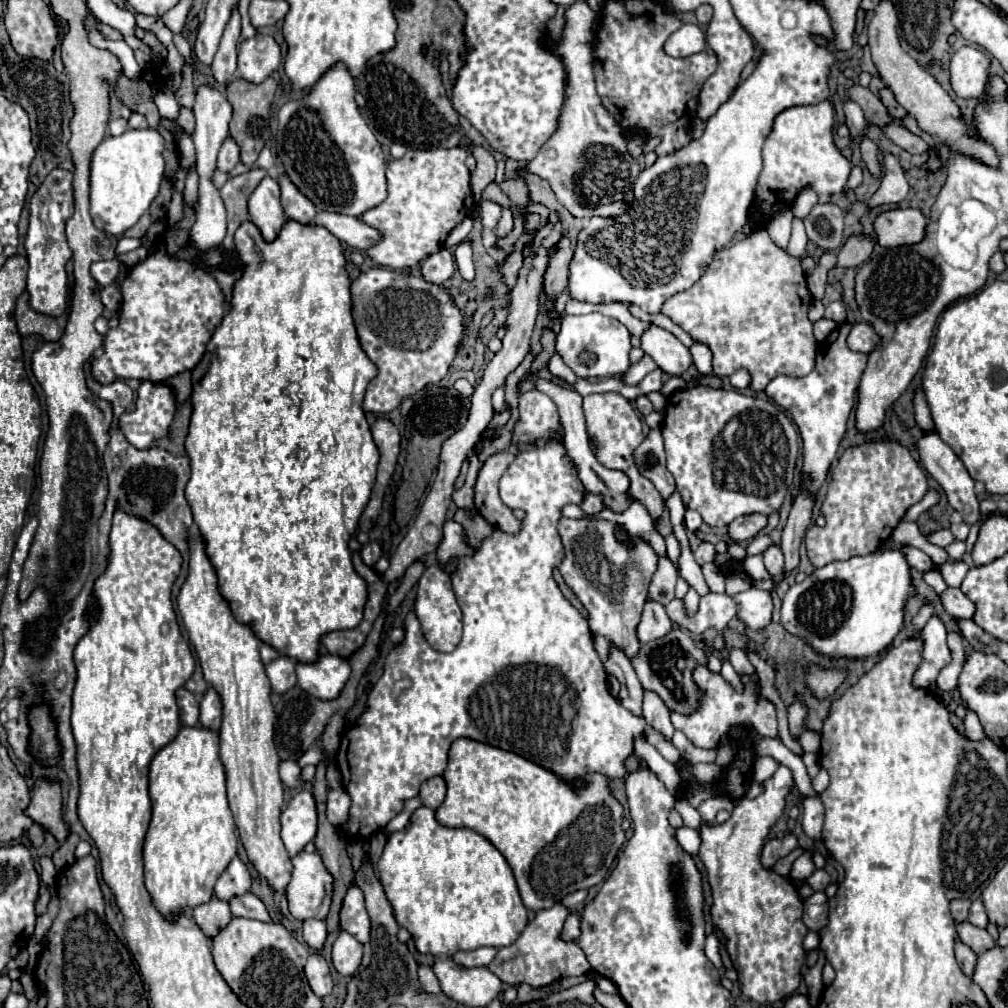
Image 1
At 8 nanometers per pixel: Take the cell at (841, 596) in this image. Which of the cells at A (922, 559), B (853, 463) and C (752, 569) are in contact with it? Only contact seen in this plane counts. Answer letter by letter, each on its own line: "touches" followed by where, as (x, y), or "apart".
A: touches (905, 559)
B: touches (845, 559)
C: apart

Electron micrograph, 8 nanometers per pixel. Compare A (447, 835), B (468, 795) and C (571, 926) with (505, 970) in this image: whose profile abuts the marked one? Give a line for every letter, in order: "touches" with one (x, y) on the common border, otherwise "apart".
A: touches (515, 939)
B: touches (549, 907)
C: touches (563, 927)

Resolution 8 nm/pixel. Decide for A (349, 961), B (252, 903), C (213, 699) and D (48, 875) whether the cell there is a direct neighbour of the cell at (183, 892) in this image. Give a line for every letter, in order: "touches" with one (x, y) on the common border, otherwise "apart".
A: apart
B: apart
C: touches (208, 727)
D: apart

